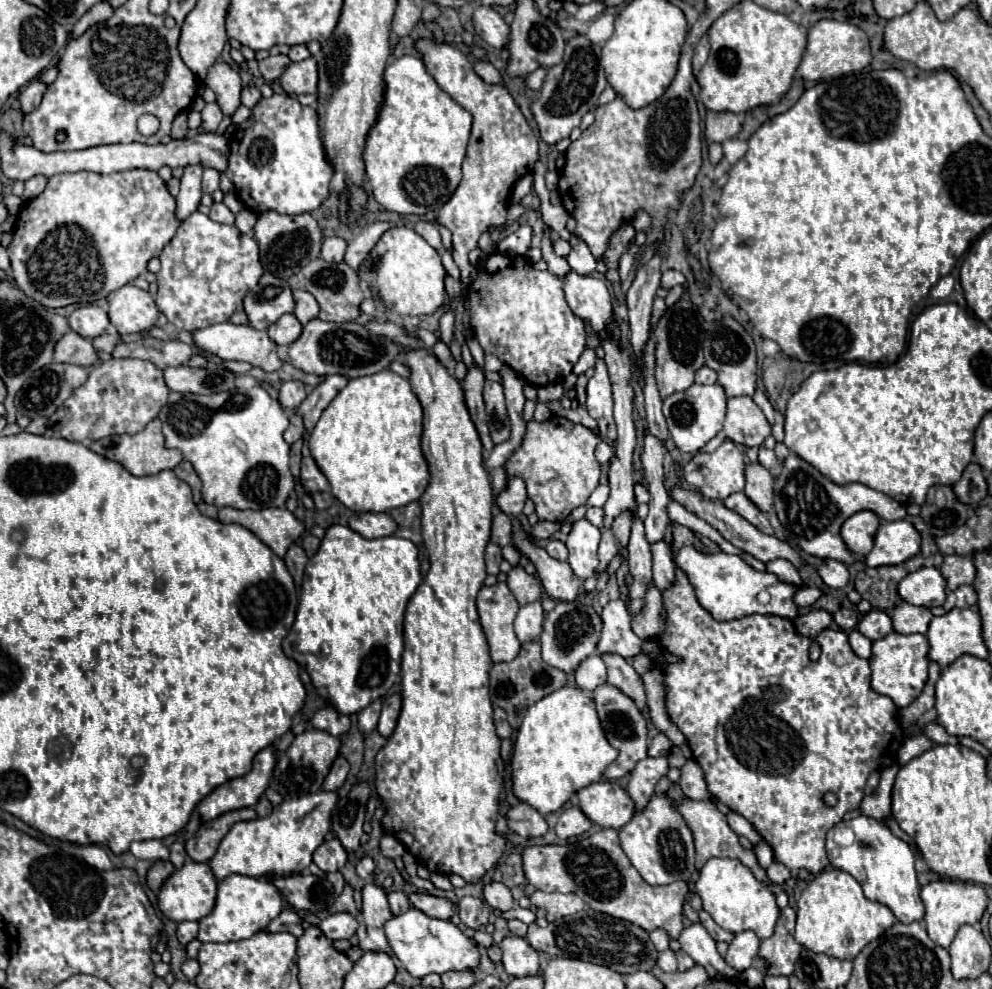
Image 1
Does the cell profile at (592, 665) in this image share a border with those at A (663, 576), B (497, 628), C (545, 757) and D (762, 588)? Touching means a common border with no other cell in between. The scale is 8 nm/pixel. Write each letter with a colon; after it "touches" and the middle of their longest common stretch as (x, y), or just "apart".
A: apart
B: apart
C: touches (583, 690)
D: apart

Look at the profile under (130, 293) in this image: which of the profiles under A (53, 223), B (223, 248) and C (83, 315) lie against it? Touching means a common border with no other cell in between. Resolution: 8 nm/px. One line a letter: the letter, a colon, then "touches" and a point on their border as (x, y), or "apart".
A: touches (118, 289)
B: touches (157, 305)
C: touches (107, 316)

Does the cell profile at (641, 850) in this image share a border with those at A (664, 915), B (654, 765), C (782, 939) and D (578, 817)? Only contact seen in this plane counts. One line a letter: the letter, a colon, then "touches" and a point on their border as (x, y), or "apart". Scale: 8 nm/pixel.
A: touches (638, 871)
B: touches (646, 802)
C: apart
D: apart

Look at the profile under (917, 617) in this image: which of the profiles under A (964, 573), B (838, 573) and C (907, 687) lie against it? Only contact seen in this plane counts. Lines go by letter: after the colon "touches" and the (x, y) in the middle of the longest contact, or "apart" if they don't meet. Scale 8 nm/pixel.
A: apart
B: apart
C: touches (909, 633)

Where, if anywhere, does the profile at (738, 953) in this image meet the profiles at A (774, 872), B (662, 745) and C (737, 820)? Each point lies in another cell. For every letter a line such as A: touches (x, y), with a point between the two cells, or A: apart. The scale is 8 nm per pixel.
A: apart
B: apart
C: apart

